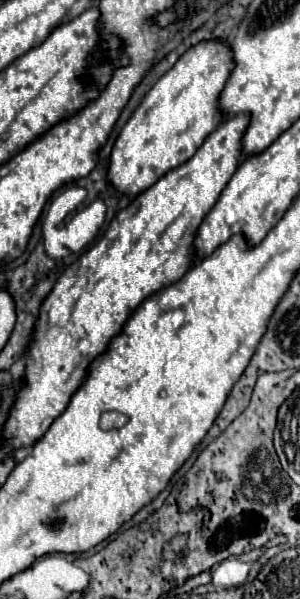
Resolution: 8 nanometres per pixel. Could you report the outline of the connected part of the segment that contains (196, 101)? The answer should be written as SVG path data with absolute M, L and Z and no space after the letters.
M202 41L188 49L178 63L146 93L122 127L110 155L108 181L130 201L152 187L170 169L186 163L200 143L222 123L218 95L232 71L232 53L220 41Z

